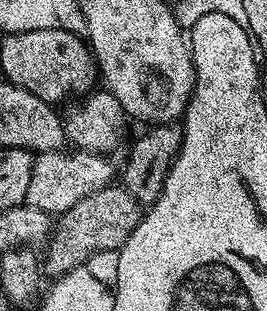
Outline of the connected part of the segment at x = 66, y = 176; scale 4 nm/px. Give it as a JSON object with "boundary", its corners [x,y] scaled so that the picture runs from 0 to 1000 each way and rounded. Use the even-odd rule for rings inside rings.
{"boundary":[[[228,479],[191,486],[157,486],[124,514],[116,543],[116,576],[101,595],[94,653],[131,672],[161,672],[191,698],[225,698],[240,678],[266,672],[281,646],[311,646],[318,627],[356,621],[371,608],[412,598],[427,585],[423,537],[408,527],[412,514],[390,498],[348,498],[333,486],[262,482],[262,498],[240,498],[247,489]]]}

